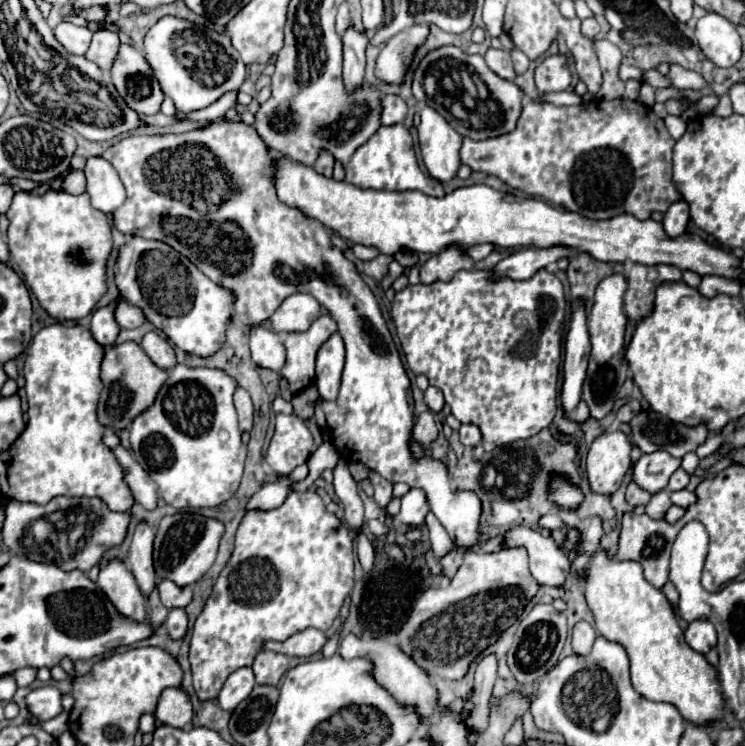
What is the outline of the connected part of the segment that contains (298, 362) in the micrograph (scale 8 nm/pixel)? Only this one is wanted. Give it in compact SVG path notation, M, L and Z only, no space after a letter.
M330 315L318 317L308 331L288 333L284 337L286 365L280 375L290 383L292 393L306 389L314 383L314 361L322 343L336 331L336 321Z

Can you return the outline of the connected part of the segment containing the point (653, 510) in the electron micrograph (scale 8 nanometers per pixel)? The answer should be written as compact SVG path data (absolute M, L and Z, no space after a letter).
M664 489L664 491L658 491L656 495L652 495L650 503L646 505L646 515L650 515L652 519L664 519L666 511L670 509L670 491Z

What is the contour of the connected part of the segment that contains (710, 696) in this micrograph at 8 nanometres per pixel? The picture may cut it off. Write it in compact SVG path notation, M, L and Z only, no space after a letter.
M594 553L590 571L588 571L588 579L586 579L586 601L594 613L598 633L604 635L608 641L620 643L626 649L630 663L632 663L630 665L632 687L640 695L644 695L650 701L666 701L666 703L676 705L682 719L690 721L696 727L702 727L702 729L726 729L728 727L726 701L720 691L716 669L708 663L704 655L692 651L686 645L684 633L678 627L678 619L674 617L668 599L664 597L660 589L652 587L644 579L638 563L614 561L614 559L606 559L604 553Z

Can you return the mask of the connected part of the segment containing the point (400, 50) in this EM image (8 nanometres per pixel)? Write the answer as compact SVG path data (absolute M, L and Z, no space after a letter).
M416 25L394 35L386 43L376 61L376 77L386 83L400 83L412 59L412 53L416 51L418 45L424 43L426 35L428 35L426 25Z

